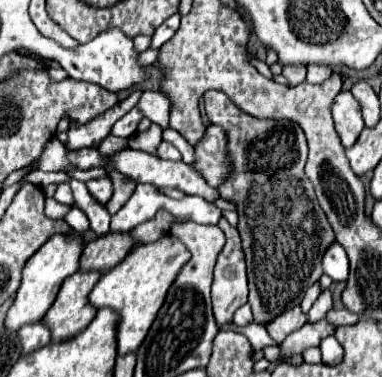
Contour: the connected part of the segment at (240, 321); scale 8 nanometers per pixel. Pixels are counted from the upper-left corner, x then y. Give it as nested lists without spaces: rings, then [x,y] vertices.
[[[246,303],[246,305],[242,305],[242,307],[238,307],[236,309],[236,313],[234,313],[234,319],[232,319],[236,325],[248,325],[250,321],[252,321],[252,311],[250,311],[250,305]]]

